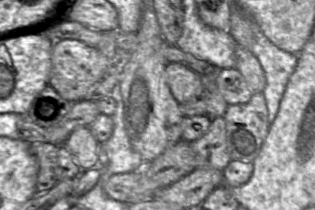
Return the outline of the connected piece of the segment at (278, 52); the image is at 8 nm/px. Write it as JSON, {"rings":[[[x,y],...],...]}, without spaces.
{"rings":[[[263,33],[257,38],[251,52],[257,57],[265,73],[266,86],[263,94],[270,127],[278,113],[289,78],[296,68],[298,54],[278,48]]]}

